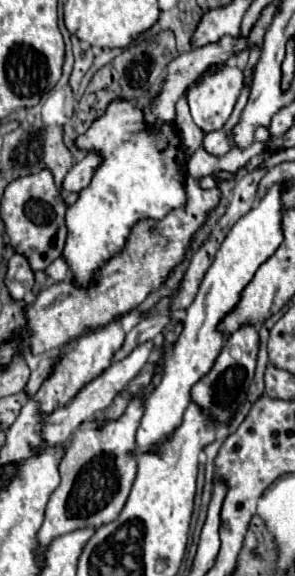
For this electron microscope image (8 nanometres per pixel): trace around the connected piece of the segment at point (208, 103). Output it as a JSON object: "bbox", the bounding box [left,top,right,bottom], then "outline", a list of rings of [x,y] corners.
{"bbox":[189,65,243,131],"outline":[[[227,65],[221,71],[203,79],[201,85],[189,91],[189,107],[193,121],[205,131],[221,129],[237,103],[243,87],[243,71]]]}

